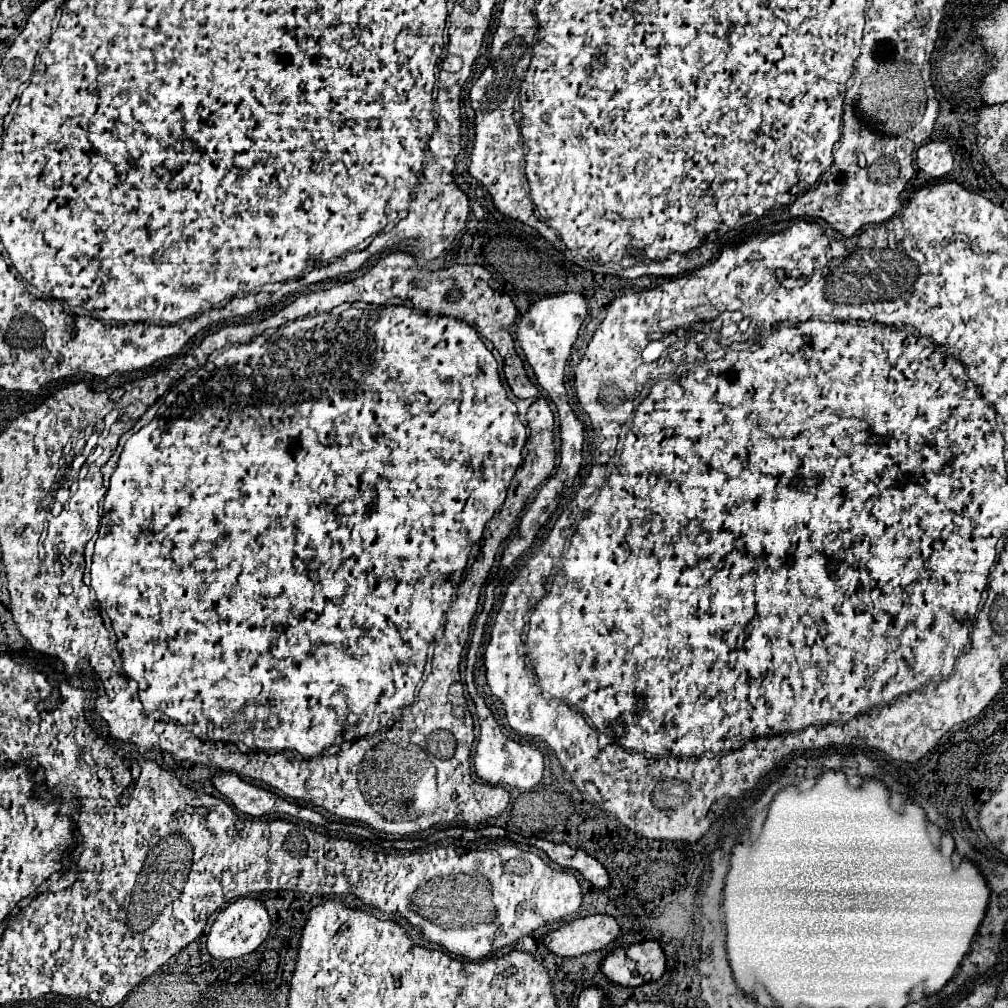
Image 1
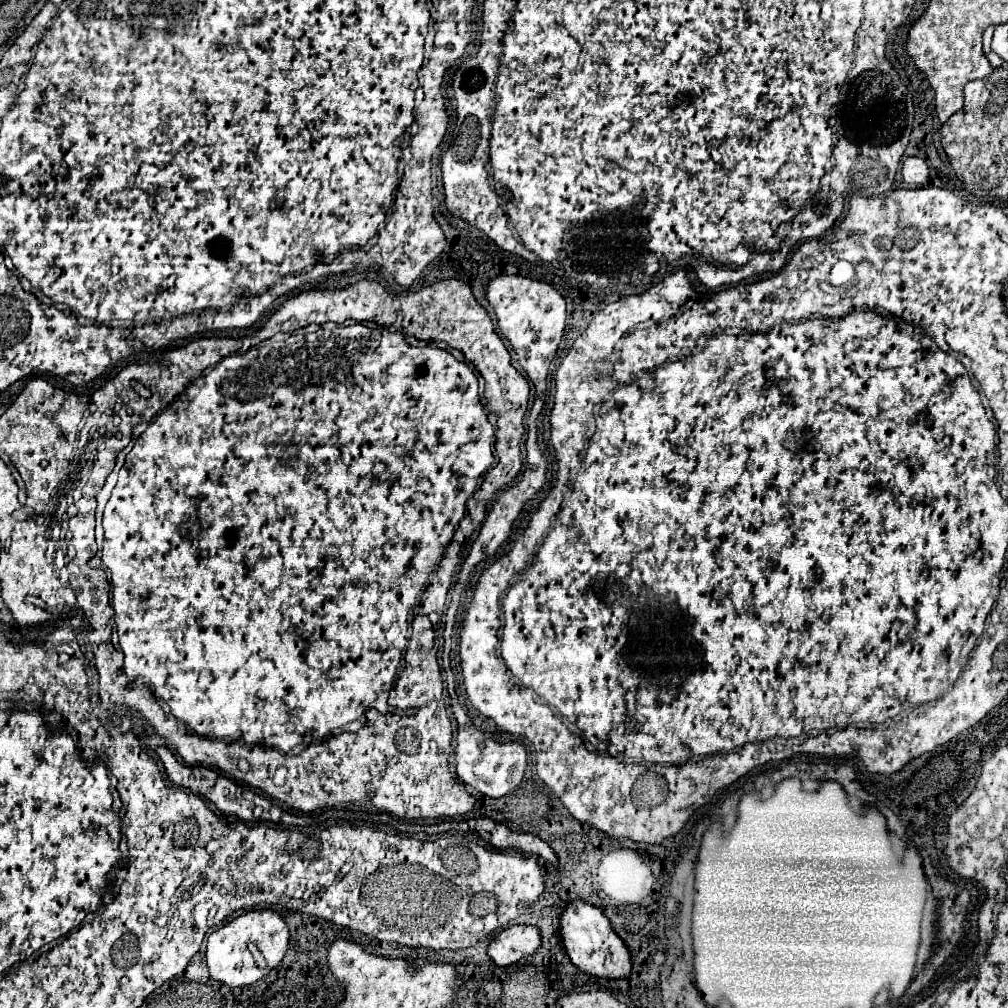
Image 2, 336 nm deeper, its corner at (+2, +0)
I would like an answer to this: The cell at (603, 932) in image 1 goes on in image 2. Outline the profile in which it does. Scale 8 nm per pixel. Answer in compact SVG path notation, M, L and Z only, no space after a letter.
M510 925L488 945L488 955L500 967L534 955L542 947L540 929L534 925Z

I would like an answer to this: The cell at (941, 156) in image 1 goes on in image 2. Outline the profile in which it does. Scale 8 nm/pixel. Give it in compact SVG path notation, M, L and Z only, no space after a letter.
M908 157L902 165L902 177L906 183L912 183L916 187L924 185L928 181L928 165L922 157Z

